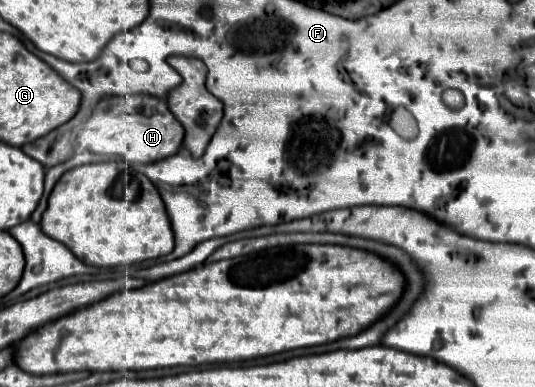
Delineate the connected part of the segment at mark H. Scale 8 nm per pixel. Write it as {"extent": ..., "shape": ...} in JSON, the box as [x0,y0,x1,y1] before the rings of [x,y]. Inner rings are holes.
{"extent":[76,93,184,163],"shape":[[[140,93],[140,95],[126,95],[126,97],[108,97],[108,95],[102,97],[94,105],[90,119],[78,127],[76,143],[78,143],[78,149],[86,149],[90,153],[108,155],[108,157],[122,157],[128,163],[152,163],[152,161],[160,161],[164,157],[174,155],[182,147],[182,139],[184,139],[184,129],[176,121],[176,117],[170,113],[166,101]]]}

